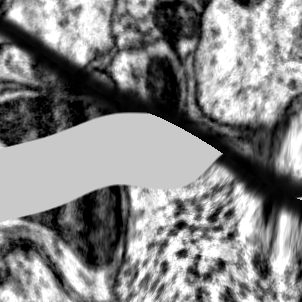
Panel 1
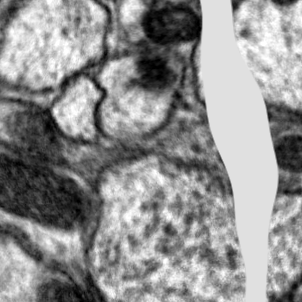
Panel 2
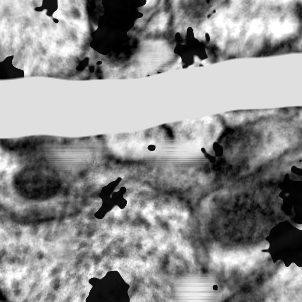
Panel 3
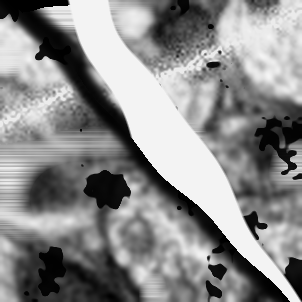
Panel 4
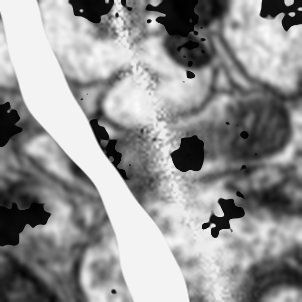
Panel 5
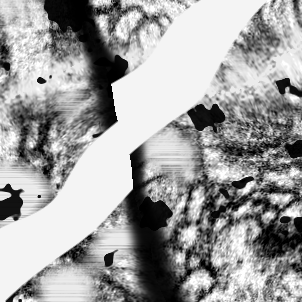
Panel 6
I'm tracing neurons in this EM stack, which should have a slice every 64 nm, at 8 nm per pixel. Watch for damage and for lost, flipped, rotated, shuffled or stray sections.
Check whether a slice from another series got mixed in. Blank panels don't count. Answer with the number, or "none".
6

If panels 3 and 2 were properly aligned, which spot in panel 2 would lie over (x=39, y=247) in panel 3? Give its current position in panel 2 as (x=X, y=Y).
(x=279, y=220)

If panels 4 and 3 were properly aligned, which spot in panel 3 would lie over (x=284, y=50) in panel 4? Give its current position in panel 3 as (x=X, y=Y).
(x=33, y=16)

